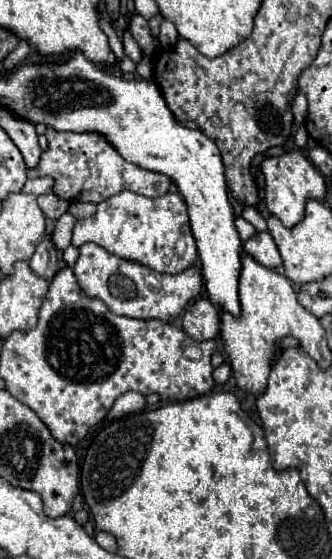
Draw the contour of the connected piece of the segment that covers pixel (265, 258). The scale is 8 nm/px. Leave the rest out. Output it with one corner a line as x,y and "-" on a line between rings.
265,231
265,233
255,233
247,243
245,243
245,253
249,257
253,257
255,261
259,261
261,265
269,267
269,269
277,269
283,265
283,259
279,255
279,249
273,241
273,237

